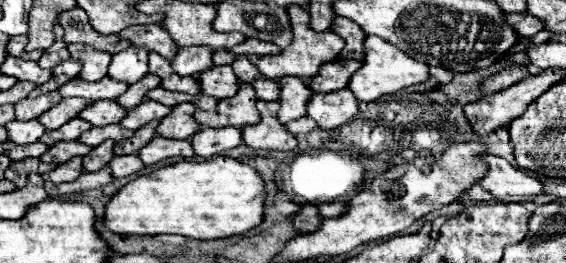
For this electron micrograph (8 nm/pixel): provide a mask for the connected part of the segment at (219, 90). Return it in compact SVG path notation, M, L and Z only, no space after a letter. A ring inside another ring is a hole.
M230 66L210 68L208 72L204 72L200 76L200 84L202 84L202 94L214 96L218 100L232 98L240 88L240 80L236 78L236 74Z

